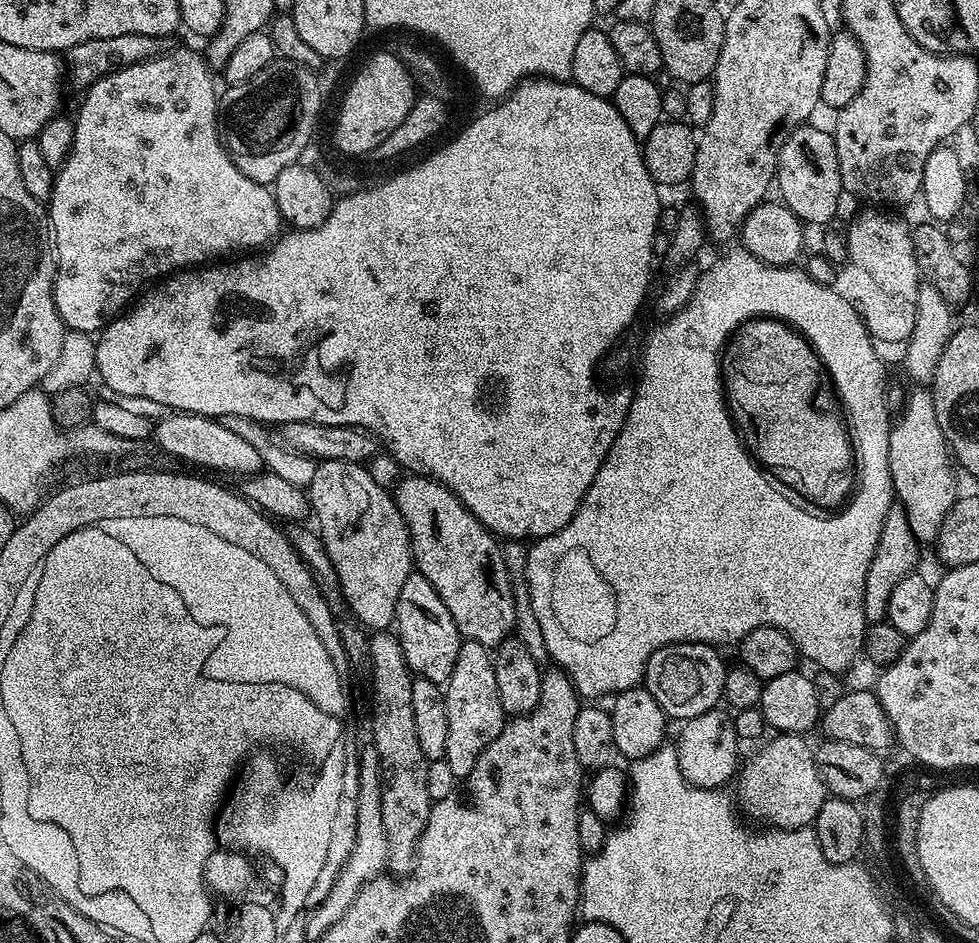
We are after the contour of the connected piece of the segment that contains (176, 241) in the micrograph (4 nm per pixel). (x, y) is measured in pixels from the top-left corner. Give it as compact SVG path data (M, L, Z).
M176 46L152 60L138 62L137 65L126 66L125 69L109 73L102 79L94 81L83 93L84 101L80 104L80 113L75 113L74 116L76 129L72 149L56 172L52 199L46 208L58 269L54 282L54 302L65 329L89 334L99 333L133 303L134 297L145 287L143 284L147 280L156 282L169 274L175 274L193 266L207 265L217 258L227 257L224 256L227 252L240 254L245 250L263 249L281 235L280 211L276 205L276 197L272 195L271 187L246 178L246 174L242 174L242 170L234 166L232 157L228 155L228 150L224 147L217 124L218 89L216 90L212 76L214 76L213 69L209 68L207 59L201 53L199 56L198 53L191 52L188 48Z

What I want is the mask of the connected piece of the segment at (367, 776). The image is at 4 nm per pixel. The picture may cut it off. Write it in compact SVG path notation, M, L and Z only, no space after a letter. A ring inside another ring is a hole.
M374 754L361 755L359 757L360 773L358 774L357 796L357 832L354 838L353 849L346 858L341 872L337 874L336 881L320 904L313 911L307 913L306 918L312 924L328 924L328 920L342 918L346 910L354 902L354 898L360 893L360 887L369 880L375 880L388 868L388 851L386 850L386 830L382 830L382 782L380 781L380 759Z

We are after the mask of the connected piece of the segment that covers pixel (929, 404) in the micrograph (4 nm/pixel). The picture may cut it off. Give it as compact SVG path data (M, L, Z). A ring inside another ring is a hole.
M920 386L913 388L904 400L900 417L891 421L886 476L892 479L895 499L904 508L914 535L920 542L932 542L940 533L946 514L954 506L958 489L956 476L952 473L954 460L942 434L942 426L938 426L938 414L934 414L932 393Z

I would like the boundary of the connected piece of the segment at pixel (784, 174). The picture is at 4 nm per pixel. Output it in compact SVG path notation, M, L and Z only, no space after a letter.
M801 126L788 135L776 161L775 187L780 188L779 199L805 225L823 226L837 219L836 207L842 197L836 138L831 131Z

